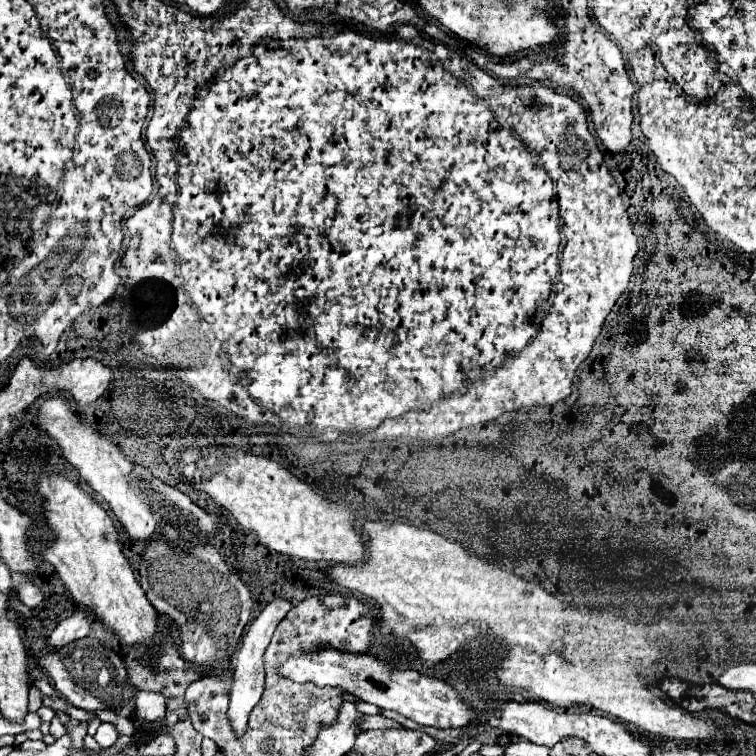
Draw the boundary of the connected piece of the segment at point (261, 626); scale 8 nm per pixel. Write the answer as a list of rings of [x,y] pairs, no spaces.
[[[274,600],[270,602],[262,614],[250,624],[248,632],[242,636],[242,644],[238,646],[236,652],[236,668],[232,672],[232,688],[230,688],[230,704],[228,704],[228,720],[234,728],[234,736],[242,736],[246,732],[246,722],[250,710],[260,702],[262,692],[264,692],[264,652],[270,644],[270,638],[280,624],[280,620],[288,614],[292,604],[288,600]]]

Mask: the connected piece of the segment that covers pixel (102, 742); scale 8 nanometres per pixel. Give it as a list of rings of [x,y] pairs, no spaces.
[[[100,724],[98,732],[94,734],[94,740],[103,748],[109,748],[116,744],[118,740],[118,732],[112,724]]]

